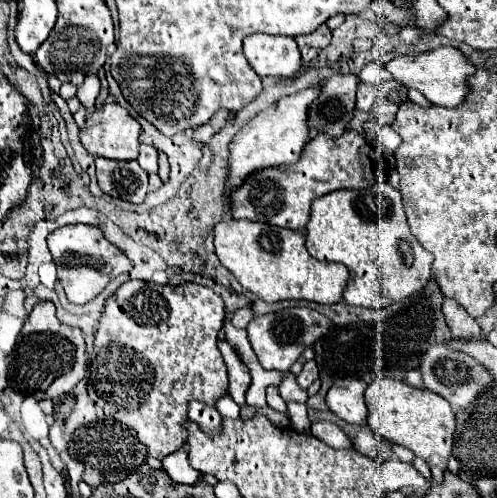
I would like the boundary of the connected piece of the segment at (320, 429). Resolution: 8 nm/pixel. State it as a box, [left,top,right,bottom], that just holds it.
[311,422,353,450]

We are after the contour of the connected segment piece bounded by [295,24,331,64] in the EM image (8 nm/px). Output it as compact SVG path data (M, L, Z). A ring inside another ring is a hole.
M321 24L321 28L317 28L317 30L311 32L311 34L295 36L295 42L297 42L297 46L299 46L303 64L309 64L309 62L331 42L331 30L327 28L327 24Z

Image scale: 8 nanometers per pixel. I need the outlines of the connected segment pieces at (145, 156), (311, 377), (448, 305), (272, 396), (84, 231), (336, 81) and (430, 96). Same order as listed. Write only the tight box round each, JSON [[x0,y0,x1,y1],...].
[[137,144,157,172],[297,360,319,390],[443,300,481,340],[266,386,287,412],[47,224,131,304],[309,74,359,138],[385,46,477,108]]

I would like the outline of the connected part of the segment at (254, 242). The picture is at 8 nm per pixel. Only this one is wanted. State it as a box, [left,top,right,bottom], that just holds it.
[215,218,349,304]

